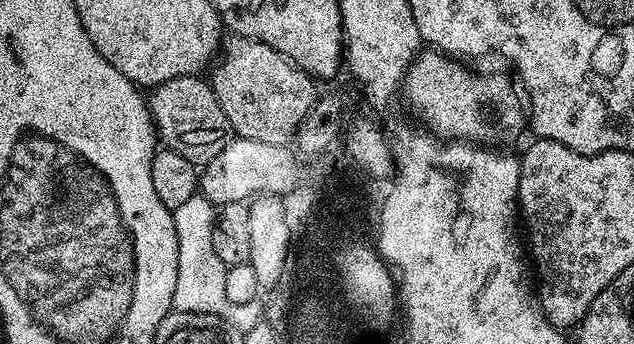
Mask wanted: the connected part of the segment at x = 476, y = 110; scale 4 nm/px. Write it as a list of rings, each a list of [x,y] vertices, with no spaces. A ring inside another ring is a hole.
[[[425,49],[418,54],[410,72],[408,75],[405,76],[403,80],[403,96],[405,95],[405,99],[407,102],[410,103],[411,106],[414,107],[415,110],[417,110],[417,115],[422,124],[432,134],[436,135],[438,139],[442,141],[464,141],[467,143],[472,143],[474,145],[484,145],[486,148],[489,149],[497,149],[500,148],[502,145],[501,143],[513,143],[516,141],[517,138],[521,135],[521,130],[526,130],[527,127],[527,111],[526,108],[523,106],[521,108],[521,103],[519,100],[517,100],[517,95],[515,92],[513,92],[513,87],[509,83],[488,83],[487,80],[484,79],[481,75],[476,75],[473,71],[468,71],[466,64],[464,62],[458,61],[448,55],[441,54],[440,51],[436,49]]]

